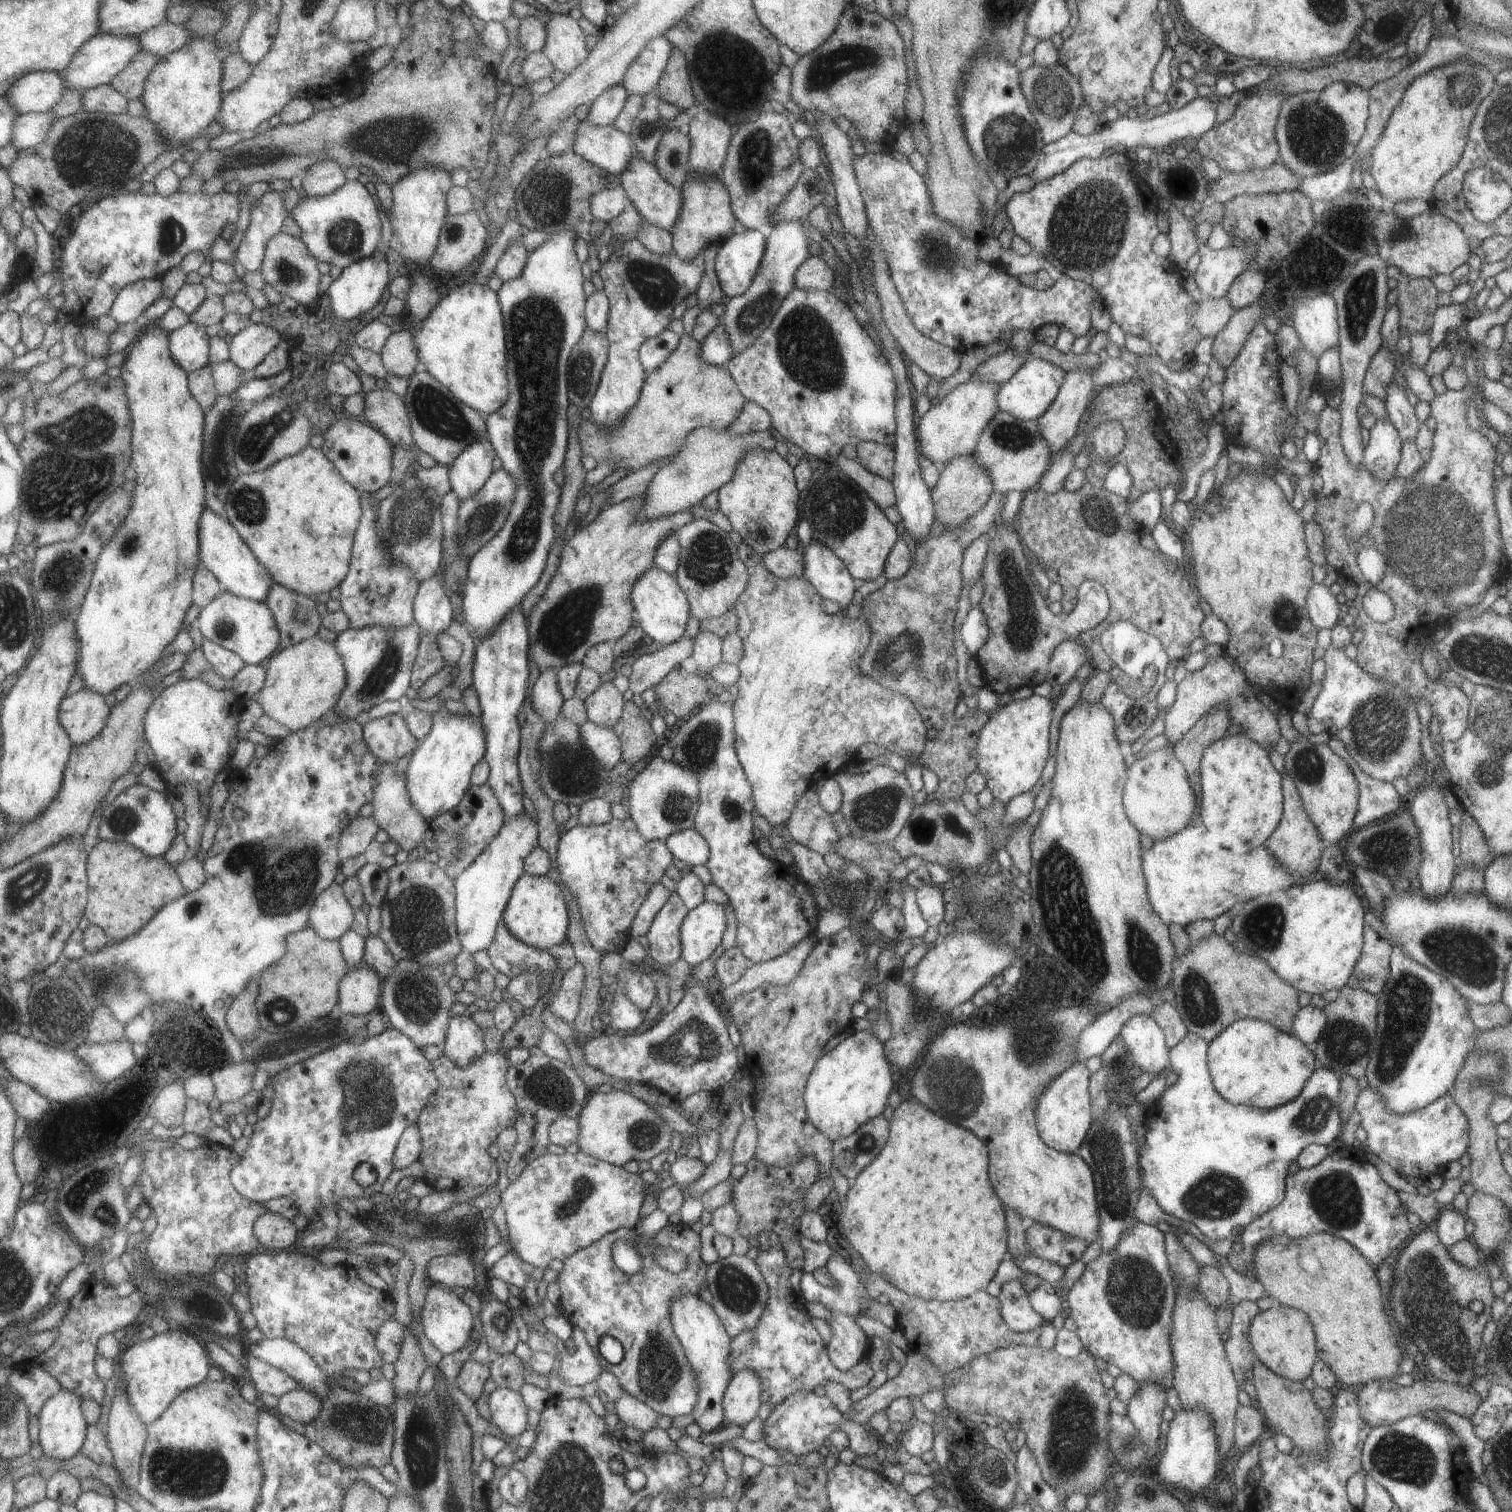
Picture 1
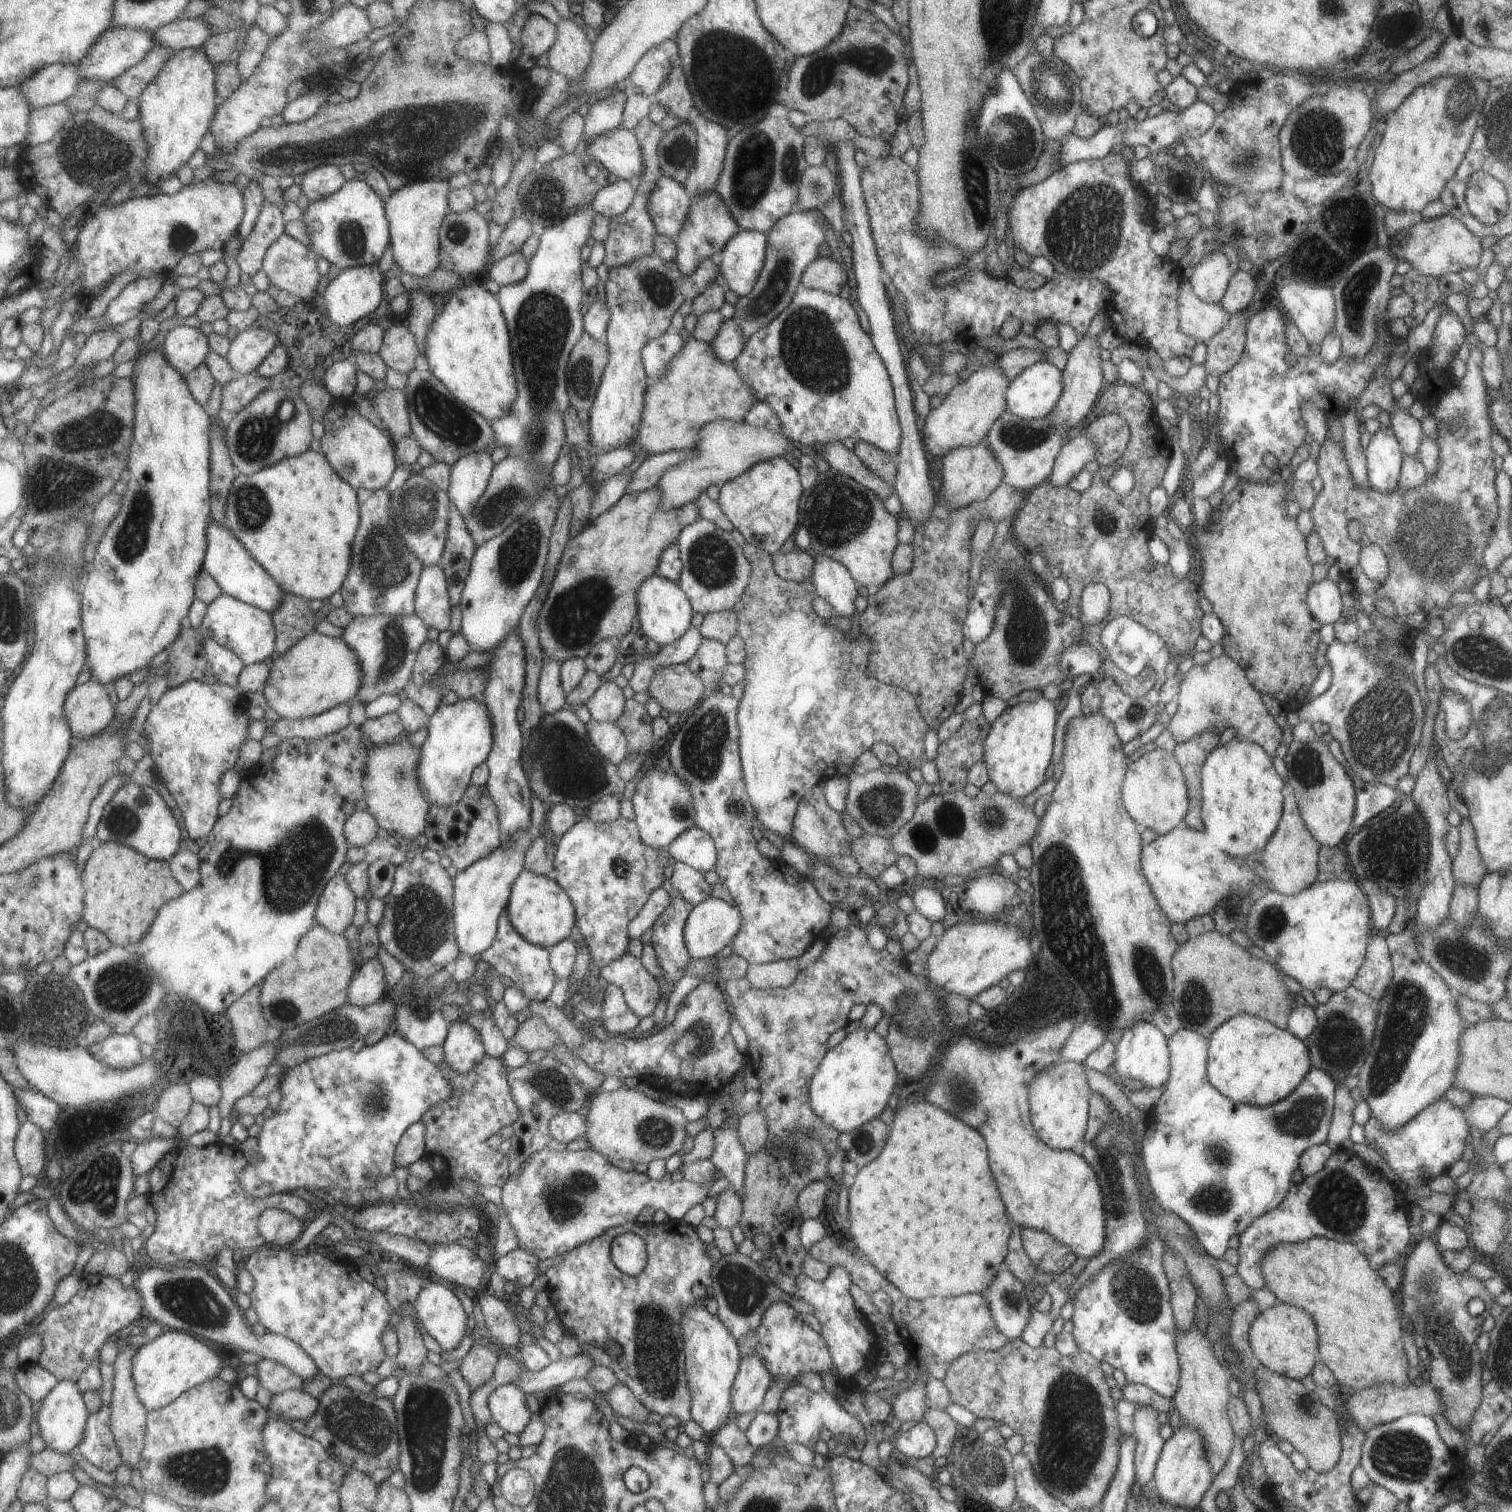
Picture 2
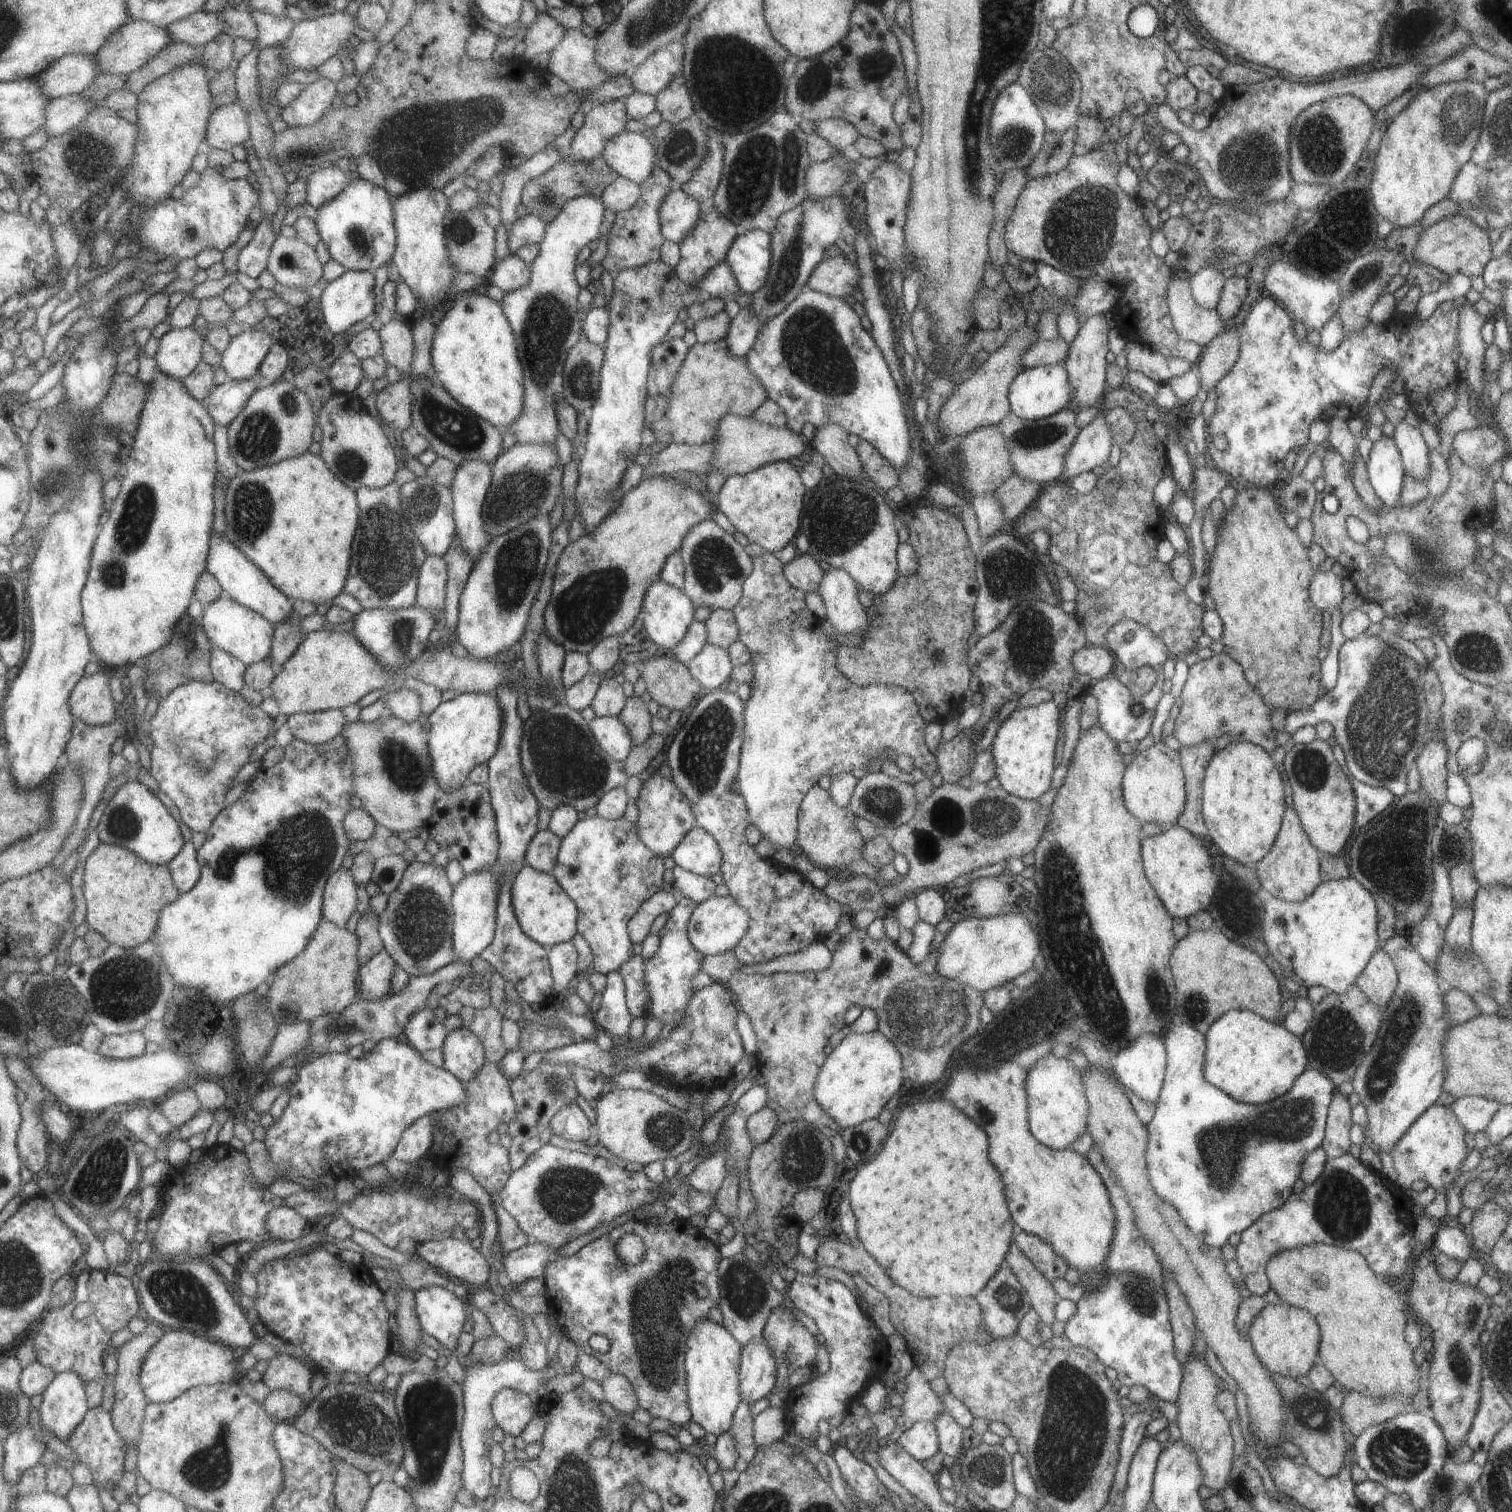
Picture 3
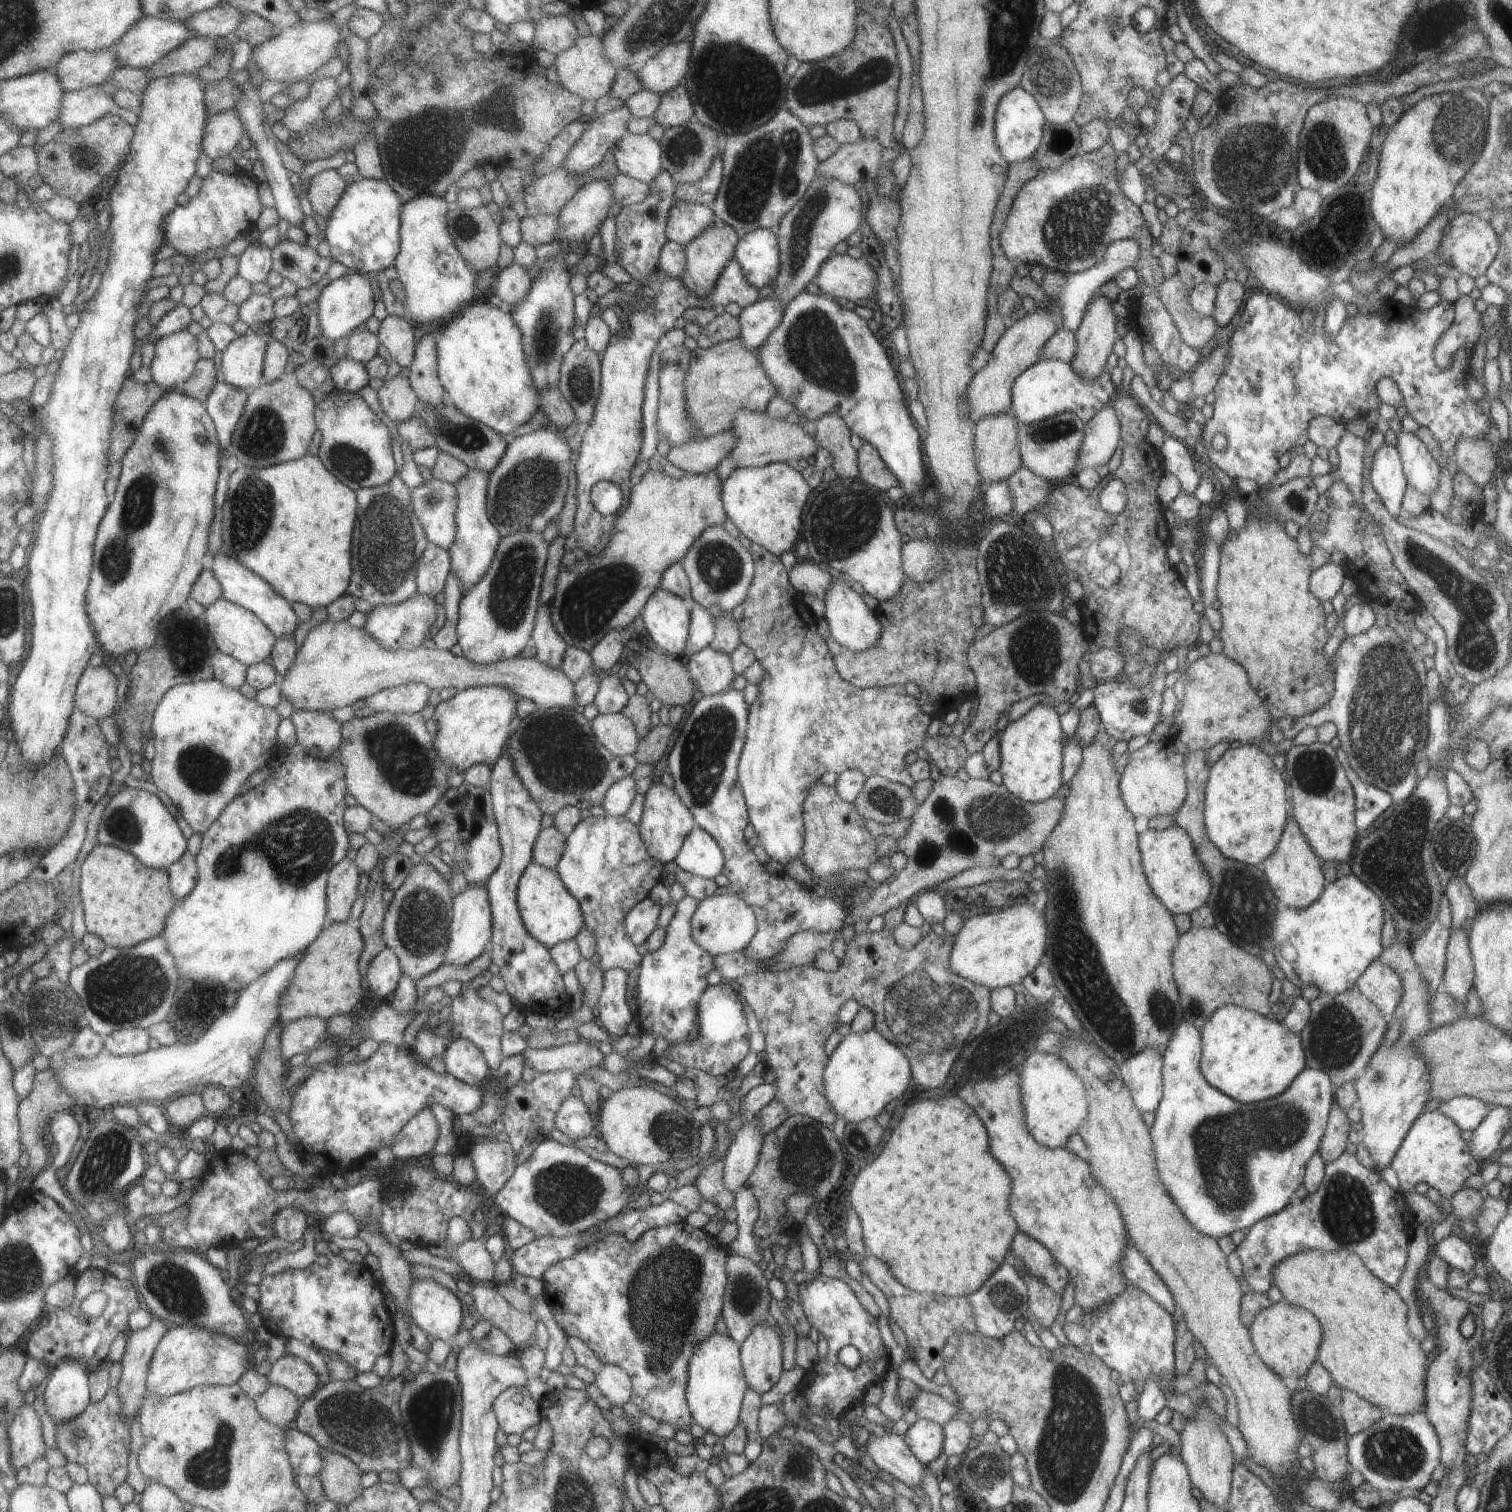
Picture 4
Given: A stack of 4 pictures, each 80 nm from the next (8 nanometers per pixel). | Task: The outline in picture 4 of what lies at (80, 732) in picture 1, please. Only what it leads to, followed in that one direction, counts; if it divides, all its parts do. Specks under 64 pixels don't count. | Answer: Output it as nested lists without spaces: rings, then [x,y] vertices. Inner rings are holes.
[[[105,660],[97,667],[89,666],[81,678],[76,707],[97,720],[113,717],[119,702],[119,678],[109,670]]]

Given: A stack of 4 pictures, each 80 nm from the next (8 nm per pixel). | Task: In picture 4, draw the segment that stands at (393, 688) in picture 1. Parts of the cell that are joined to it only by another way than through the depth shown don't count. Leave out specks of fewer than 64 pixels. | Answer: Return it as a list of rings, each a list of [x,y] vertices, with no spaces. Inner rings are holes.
[[[418,592],[417,596],[413,596],[401,604],[375,607],[366,614],[367,620],[364,628],[369,630],[369,634],[373,634],[373,638],[377,638],[385,648],[391,648],[391,650],[419,648],[419,646],[423,646],[423,640],[435,632],[437,602],[434,598],[435,596]]]

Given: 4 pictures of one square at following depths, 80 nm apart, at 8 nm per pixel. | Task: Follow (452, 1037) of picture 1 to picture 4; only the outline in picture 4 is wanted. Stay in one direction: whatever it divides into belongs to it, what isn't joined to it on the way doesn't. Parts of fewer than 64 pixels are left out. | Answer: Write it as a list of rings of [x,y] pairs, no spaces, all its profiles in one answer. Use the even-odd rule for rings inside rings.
[[[455,1038],[448,1044],[444,1064],[448,1073],[470,1086],[480,1087],[489,1074],[481,1048],[465,1038]]]

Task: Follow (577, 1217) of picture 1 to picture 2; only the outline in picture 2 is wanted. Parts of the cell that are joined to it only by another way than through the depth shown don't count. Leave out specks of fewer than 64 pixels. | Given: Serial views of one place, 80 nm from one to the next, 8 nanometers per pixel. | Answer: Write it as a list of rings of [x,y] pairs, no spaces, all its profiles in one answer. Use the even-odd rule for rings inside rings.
[[[545,1146],[543,1150],[531,1154],[516,1174],[509,1176],[501,1187],[500,1200],[509,1224],[515,1228],[515,1234],[519,1238],[518,1248],[529,1250],[538,1260],[543,1260],[590,1242],[609,1228],[636,1222],[635,1218],[644,1206],[663,1210],[670,1220],[681,1220],[689,1208],[702,1203],[712,1186],[711,1182],[693,1184],[684,1179],[679,1182],[673,1182],[669,1178],[662,1179],[651,1180],[645,1173],[638,1174],[631,1170],[624,1172],[611,1166],[601,1154],[590,1148],[578,1152],[567,1149],[558,1152]]]

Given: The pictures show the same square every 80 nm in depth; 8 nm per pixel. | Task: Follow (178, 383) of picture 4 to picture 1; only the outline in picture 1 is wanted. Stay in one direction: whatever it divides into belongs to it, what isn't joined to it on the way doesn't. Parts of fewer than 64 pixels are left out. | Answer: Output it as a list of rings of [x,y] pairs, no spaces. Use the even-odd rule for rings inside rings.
[[[187,323],[169,333],[169,350],[188,374],[210,364],[211,342],[209,332],[198,323]]]

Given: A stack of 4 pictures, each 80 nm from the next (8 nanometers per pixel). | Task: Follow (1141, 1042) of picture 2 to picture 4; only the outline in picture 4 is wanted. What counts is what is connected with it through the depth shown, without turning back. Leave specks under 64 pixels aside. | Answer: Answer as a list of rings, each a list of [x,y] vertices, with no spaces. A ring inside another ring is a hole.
[[[1139,1050],[1118,1064],[1119,1074],[1139,1112],[1155,1112],[1162,1098],[1162,1052]]]

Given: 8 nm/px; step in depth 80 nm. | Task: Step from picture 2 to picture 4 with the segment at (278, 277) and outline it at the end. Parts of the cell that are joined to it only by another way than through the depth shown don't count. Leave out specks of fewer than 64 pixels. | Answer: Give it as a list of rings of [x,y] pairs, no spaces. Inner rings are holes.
[[[292,238],[279,242],[273,249],[273,271],[283,279],[288,279],[301,289],[316,284],[319,277],[327,275],[327,270],[335,260],[317,254],[309,242],[299,244]]]

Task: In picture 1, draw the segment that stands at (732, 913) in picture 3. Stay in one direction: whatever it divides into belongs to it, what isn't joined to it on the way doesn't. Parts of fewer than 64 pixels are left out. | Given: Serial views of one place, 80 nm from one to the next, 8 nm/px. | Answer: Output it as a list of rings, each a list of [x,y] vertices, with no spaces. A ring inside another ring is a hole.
[[[704,901],[687,912],[679,926],[681,959],[689,966],[696,966],[710,958],[721,938],[726,924],[723,908]]]

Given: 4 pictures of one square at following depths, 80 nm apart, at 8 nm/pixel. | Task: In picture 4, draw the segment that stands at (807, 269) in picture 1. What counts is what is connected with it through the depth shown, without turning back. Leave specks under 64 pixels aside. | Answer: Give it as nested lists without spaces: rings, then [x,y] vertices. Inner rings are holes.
[[[848,254],[832,255],[826,259],[814,278],[819,290],[833,298],[875,300],[877,280],[875,271],[864,260],[851,258]]]

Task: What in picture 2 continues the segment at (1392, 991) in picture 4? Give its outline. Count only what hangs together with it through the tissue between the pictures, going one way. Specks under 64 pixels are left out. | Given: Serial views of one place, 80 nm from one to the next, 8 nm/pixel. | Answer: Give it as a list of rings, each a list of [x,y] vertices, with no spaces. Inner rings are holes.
[[[1371,929],[1363,964],[1350,984],[1377,1002],[1383,998],[1393,976],[1391,958],[1385,944],[1386,936],[1387,933]]]

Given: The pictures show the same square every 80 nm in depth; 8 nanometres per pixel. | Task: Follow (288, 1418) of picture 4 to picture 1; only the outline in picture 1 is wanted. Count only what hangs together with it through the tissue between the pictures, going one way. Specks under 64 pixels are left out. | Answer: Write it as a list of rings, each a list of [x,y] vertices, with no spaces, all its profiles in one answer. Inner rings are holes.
[[[298,1389],[279,1397],[279,1406],[275,1411],[278,1415],[309,1424],[321,1416],[321,1410],[324,1410],[324,1402],[319,1396],[308,1389]]]

